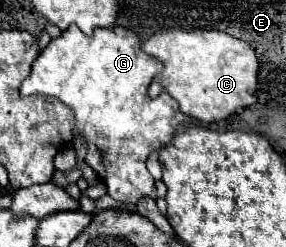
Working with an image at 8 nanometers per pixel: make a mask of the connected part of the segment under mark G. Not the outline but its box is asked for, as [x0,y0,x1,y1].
[20,24,178,204]

